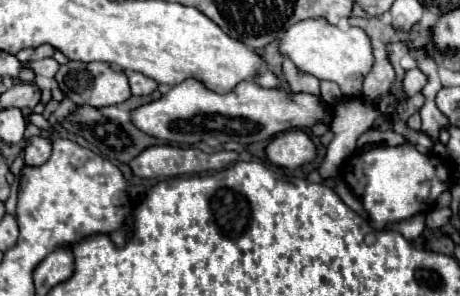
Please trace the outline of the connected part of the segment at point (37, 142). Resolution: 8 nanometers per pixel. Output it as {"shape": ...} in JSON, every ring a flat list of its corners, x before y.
{"shape":[[32,137,24,149,24,157,26,157,26,165,28,167,40,167,48,161,52,151,52,143,50,139,44,137]]}

